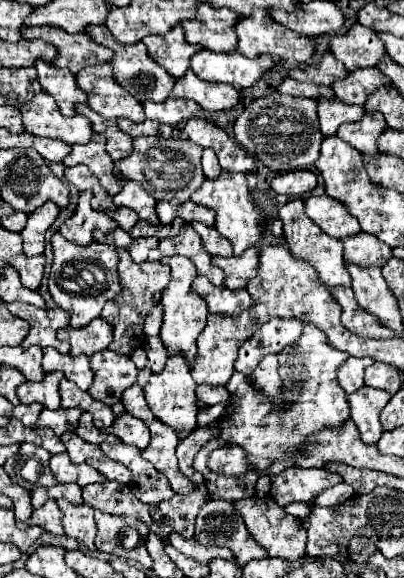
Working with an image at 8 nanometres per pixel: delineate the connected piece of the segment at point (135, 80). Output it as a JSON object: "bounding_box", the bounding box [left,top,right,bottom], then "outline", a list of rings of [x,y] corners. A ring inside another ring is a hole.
{"bounding_box":[86,25,176,103],"outline":[[[94,25],[94,29],[86,29],[86,33],[88,33],[94,41],[98,41],[98,43],[110,47],[110,49],[114,49],[114,57],[112,57],[110,65],[112,65],[112,69],[114,69],[114,75],[116,75],[118,83],[122,83],[122,87],[124,87],[132,97],[136,97],[140,103],[142,103],[142,101],[148,101],[148,99],[150,99],[150,101],[166,101],[166,99],[170,97],[170,91],[172,91],[176,79],[170,77],[170,73],[166,73],[166,69],[162,69],[162,67],[148,55],[146,45],[144,45],[142,41],[140,41],[140,43],[134,43],[134,45],[124,45],[124,43],[116,41],[116,39],[112,37],[110,29],[104,27],[104,25]]]}

